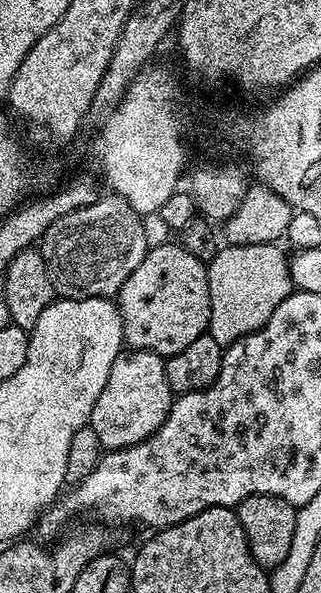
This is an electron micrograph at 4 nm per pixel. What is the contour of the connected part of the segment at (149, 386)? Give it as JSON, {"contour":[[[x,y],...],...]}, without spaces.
{"contour":[[[125,350],[114,361],[110,377],[106,377],[106,389],[98,393],[98,401],[92,406],[90,426],[97,434],[101,448],[117,451],[133,447],[164,424],[172,407],[174,393],[168,384],[165,360],[149,351]]]}

